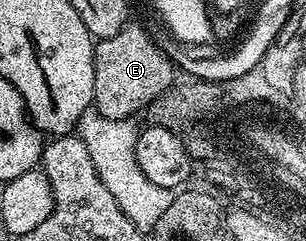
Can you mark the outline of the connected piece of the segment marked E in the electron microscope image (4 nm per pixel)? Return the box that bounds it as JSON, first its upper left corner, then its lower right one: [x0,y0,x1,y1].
[93,23,176,121]

